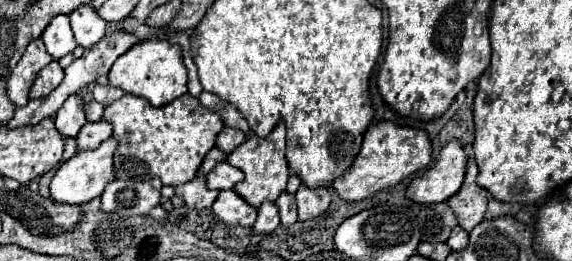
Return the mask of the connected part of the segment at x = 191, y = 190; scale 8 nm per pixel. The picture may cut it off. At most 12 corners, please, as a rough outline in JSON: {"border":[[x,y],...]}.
{"border":[[203,177],[175,187],[191,209],[207,209],[219,191],[207,189]]}

